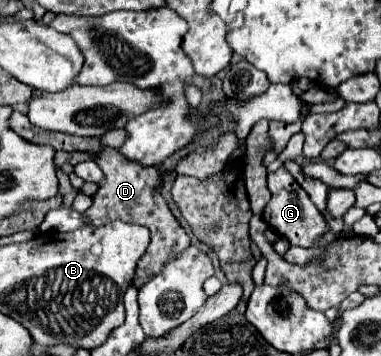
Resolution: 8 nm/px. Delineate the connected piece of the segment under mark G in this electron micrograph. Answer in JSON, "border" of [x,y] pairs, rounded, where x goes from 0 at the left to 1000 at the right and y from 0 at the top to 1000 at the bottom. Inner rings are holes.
{"border":[[[743,466],[701,489],[701,522],[711,539],[711,562],[696,579],[690,618],[706,629],[706,640],[748,663],[764,691],[822,691],[822,680],[858,646],[858,624],[848,618],[848,601],[832,590],[832,579],[816,567],[816,556],[806,556],[806,539],[774,511],[774,500],[764,500],[764,489]]]}

